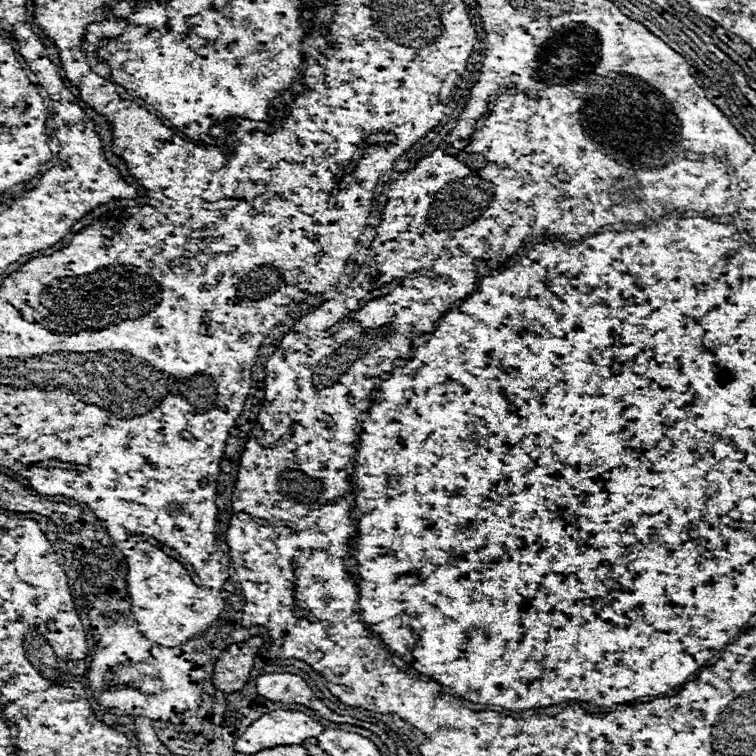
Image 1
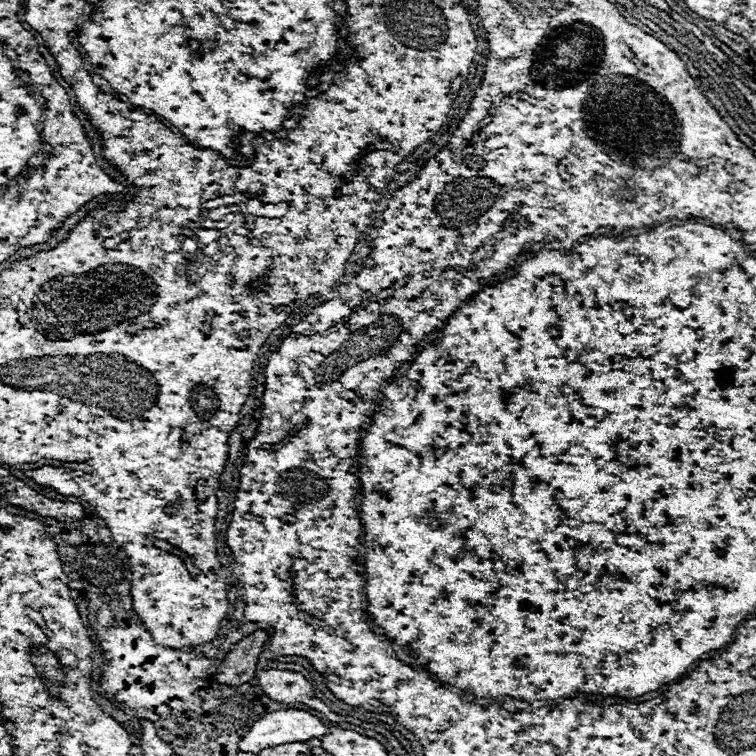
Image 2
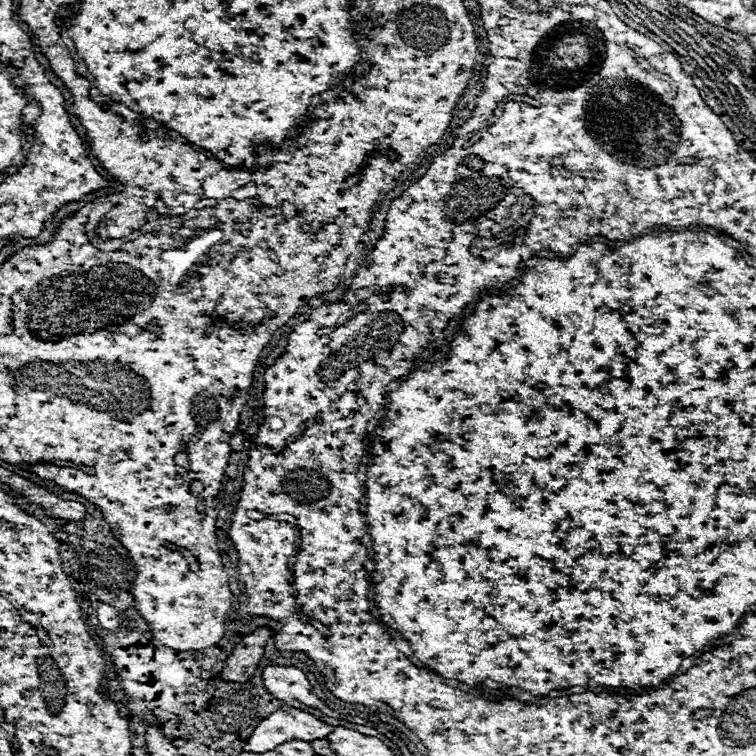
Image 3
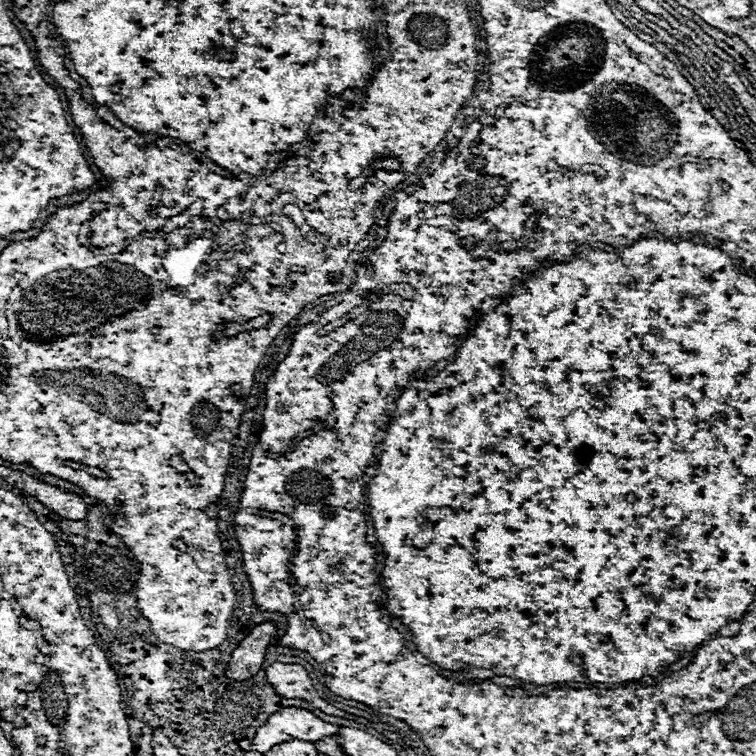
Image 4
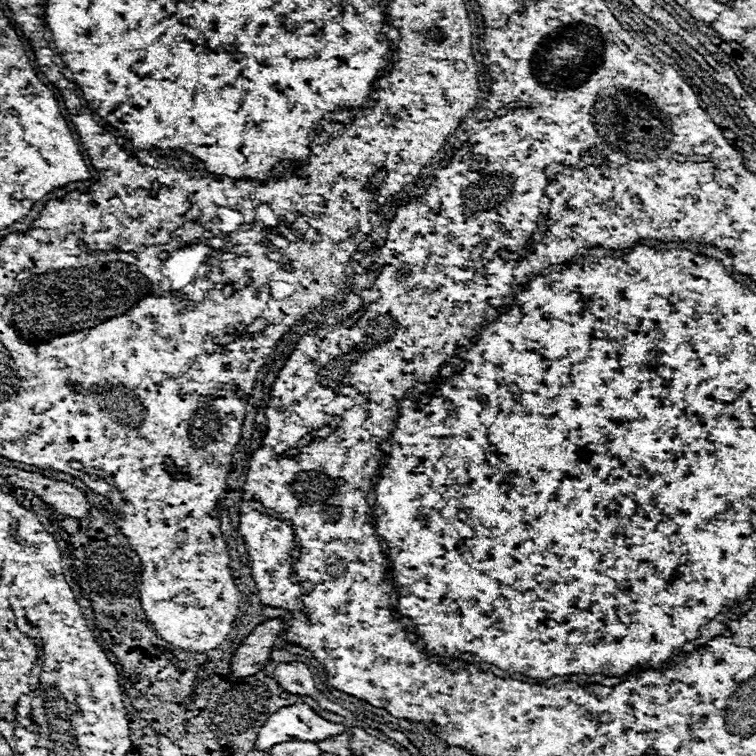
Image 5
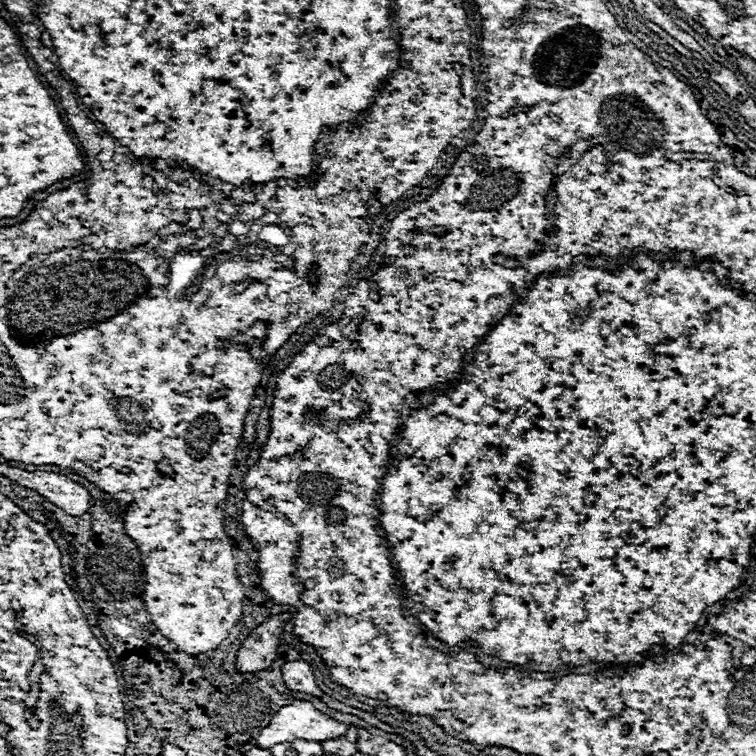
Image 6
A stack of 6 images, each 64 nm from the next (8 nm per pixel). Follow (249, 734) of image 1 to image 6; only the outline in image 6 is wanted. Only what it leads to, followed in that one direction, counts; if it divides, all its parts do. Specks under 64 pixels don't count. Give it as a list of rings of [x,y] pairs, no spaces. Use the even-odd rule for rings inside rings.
[[[294,700],[292,704],[280,708],[270,724],[262,730],[258,738],[260,748],[272,748],[280,742],[294,742],[298,738],[324,742],[344,736],[348,724],[342,724],[312,706],[308,700]]]

